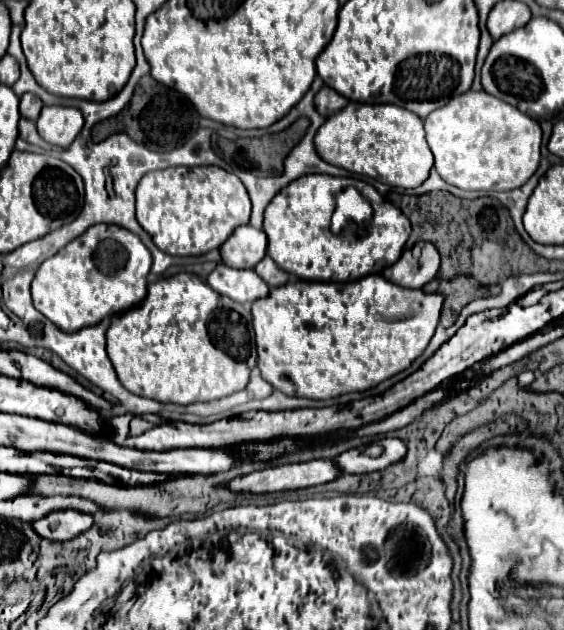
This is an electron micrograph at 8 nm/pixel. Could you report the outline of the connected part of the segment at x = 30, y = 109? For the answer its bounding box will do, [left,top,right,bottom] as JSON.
[20,93,42,121]

